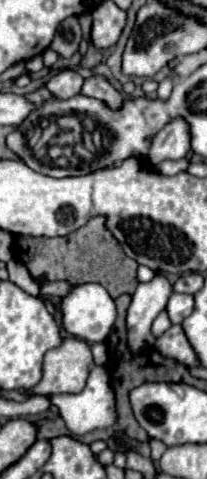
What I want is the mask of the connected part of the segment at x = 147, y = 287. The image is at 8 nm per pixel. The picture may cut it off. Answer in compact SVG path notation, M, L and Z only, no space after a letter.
M160 272L154 274L150 282L138 284L130 308L128 308L128 346L132 352L140 352L146 346L154 344L150 326L154 318L166 308L166 302L172 294L172 284Z

